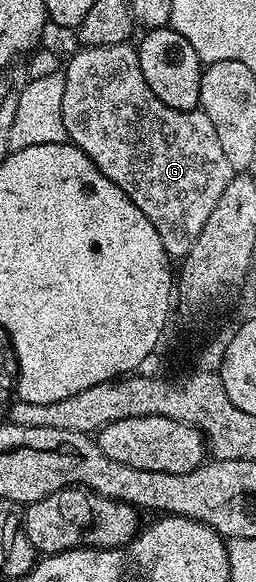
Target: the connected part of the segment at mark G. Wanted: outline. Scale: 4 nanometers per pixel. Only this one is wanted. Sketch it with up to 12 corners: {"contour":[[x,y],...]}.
{"contour":[[134,45],[66,59],[75,146],[172,259],[233,176],[202,110],[161,104]]}

